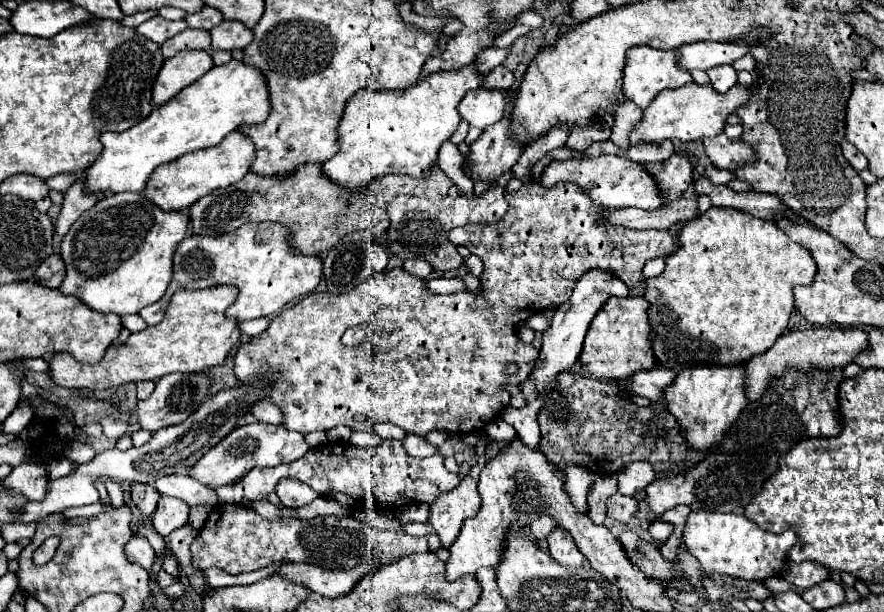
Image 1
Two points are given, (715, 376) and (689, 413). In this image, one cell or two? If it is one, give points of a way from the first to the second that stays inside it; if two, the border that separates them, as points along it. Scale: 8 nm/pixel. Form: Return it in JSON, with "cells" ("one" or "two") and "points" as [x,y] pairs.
{"cells":"one","points":[[691,410]]}

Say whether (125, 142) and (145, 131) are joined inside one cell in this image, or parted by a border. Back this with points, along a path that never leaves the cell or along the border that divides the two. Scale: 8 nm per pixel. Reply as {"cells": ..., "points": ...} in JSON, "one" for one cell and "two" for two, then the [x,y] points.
{"cells":"one","points":[[128,145]]}

